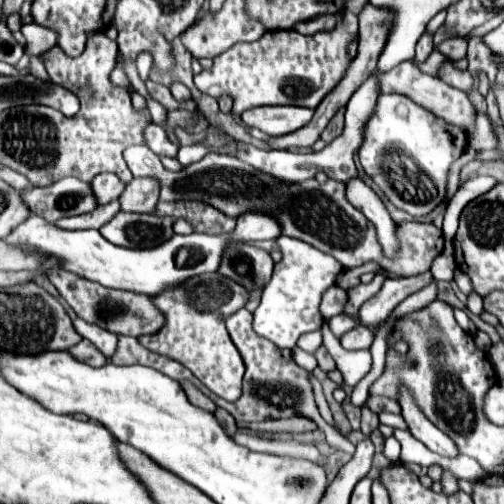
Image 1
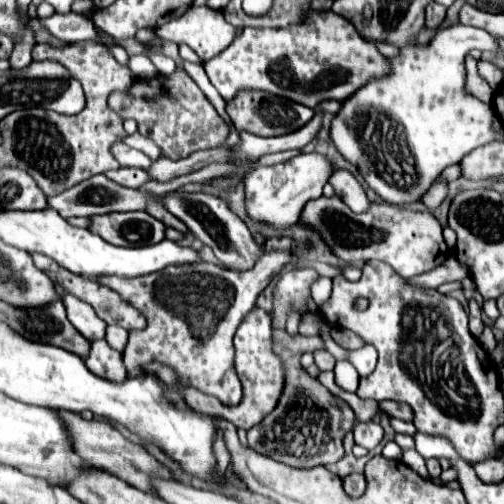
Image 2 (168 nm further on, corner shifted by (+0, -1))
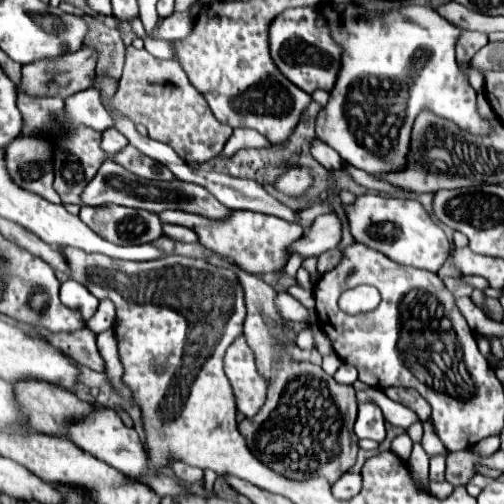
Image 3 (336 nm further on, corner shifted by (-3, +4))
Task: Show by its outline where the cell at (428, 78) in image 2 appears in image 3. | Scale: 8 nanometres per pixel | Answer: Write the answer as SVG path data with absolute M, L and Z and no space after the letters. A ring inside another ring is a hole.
M327 3L321 7L321 15L331 27L331 37L343 47L343 59L339 69L339 79L329 93L327 105L317 113L315 133L321 141L333 147L341 159L363 169L367 173L401 171L405 165L405 155L409 151L409 133L413 119L421 109L431 109L439 117L447 117L461 129L475 135L485 135L489 123L477 113L477 95L471 89L463 89L463 73L455 63L455 43L461 29L439 17L437 11L423 5L407 5L401 9L391 9L383 13L367 11L361 3ZM385 79L401 91L385 91Z

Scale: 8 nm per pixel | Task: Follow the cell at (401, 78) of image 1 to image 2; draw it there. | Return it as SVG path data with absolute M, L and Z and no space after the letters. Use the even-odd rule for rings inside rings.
M310 10L302 24L288 28L244 28L224 52L204 62L204 70L226 102L242 90L262 90L316 108L324 100L352 96L368 80L388 76L390 60L372 42L360 38L346 18Z

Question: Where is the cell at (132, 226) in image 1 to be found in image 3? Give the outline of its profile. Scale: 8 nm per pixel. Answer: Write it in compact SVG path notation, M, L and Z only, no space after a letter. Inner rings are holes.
M119 205L81 207L79 217L91 231L115 245L141 245L163 235L159 217L145 209Z

